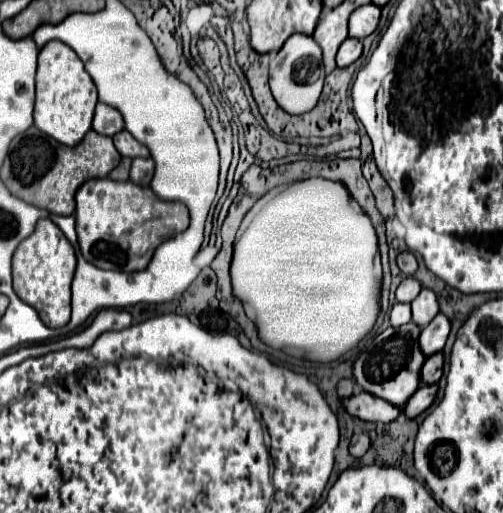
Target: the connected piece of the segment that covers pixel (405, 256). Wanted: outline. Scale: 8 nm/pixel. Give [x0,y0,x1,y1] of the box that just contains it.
[398,251,418,275]

